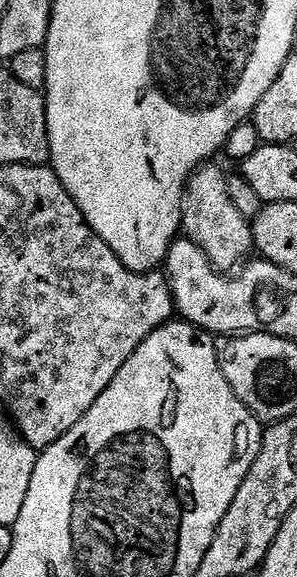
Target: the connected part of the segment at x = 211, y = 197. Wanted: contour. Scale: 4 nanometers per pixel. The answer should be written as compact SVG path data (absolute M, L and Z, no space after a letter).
M210 162L198 168L190 178L185 188L181 226L184 235L203 250L209 263L218 272L229 274L254 255L253 226L243 214L239 214L239 210L235 210L235 202L231 202L229 193L227 172L215 165Z

